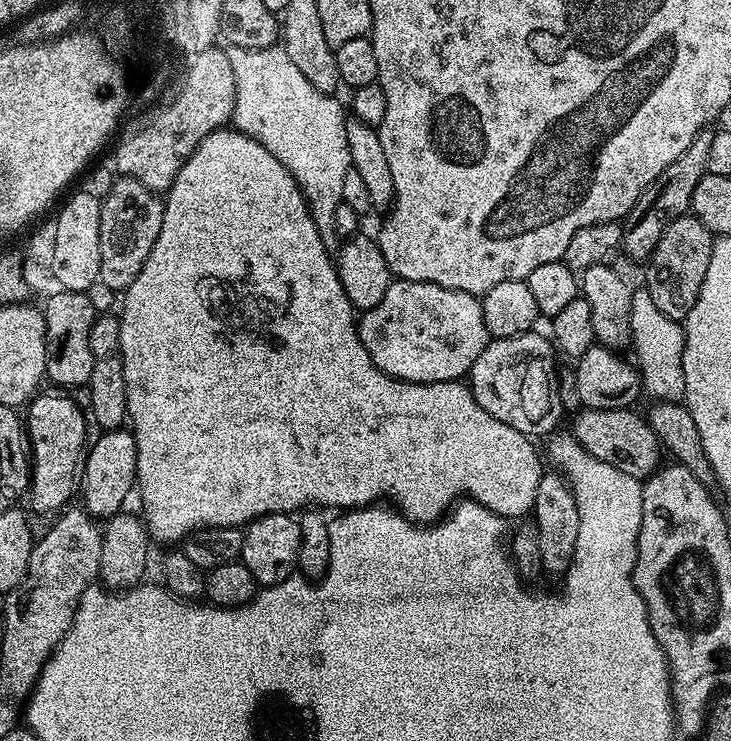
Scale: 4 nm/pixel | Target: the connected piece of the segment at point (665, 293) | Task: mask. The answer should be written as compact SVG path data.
M681 214L675 220L668 221L664 233L658 238L658 246L654 246L646 261L648 273L644 280L648 283L647 296L668 310L684 310L695 304L706 278L706 266L710 266L713 239L713 232L697 216Z

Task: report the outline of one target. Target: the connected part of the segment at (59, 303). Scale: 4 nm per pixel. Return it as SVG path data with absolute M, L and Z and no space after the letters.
M56 290L56 293L42 304L44 321L46 322L46 346L48 347L47 379L61 384L61 389L72 390L87 385L96 357L92 355L90 346L90 330L98 315L98 309L92 305L91 295L88 292L65 292Z

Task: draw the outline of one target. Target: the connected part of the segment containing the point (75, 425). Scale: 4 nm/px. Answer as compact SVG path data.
M52 392L45 396L37 395L26 408L26 435L32 461L32 483L26 493L26 500L27 503L32 503L30 508L33 512L59 513L65 506L73 503L78 492L78 473L86 452L86 412L68 397L71 395L60 395L64 396L55 396Z

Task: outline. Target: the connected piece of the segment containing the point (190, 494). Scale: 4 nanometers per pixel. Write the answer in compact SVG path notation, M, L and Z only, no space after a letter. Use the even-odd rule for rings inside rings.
M225 126L225 127L222 127L222 128L220 128L220 129L218 129L218 131L216 131L216 132L211 132L211 134L209 134L209 136L207 136L207 137L206 137L206 139L204 139L204 141L202 141L202 142L201 142L201 144L200 144L200 145L199 145L199 146L197 146L197 148L196 148L196 149L194 149L194 151L193 151L193 152L192 152L192 156L191 156L191 158L189 158L189 159L188 159L188 160L187 160L187 162L186 162L186 163L185 163L185 164L184 164L184 165L183 165L183 166L182 166L182 170L181 170L181 171L180 171L180 172L179 172L179 174L177 174L177 175L176 175L176 177L175 177L175 178L174 178L174 182L173 182L173 183L172 183L172 186L171 186L171 188L169 188L169 189L168 189L168 191L167 191L167 193L166 193L166 199L165 199L165 200L164 200L164 217L163 217L163 218L162 218L162 226L161 226L161 227L160 227L160 233L159 233L159 234L158 234L158 238L157 238L157 239L156 239L156 241L155 241L155 242L154 242L154 246L153 246L153 247L152 247L152 249L151 249L151 250L150 250L150 254L149 254L149 255L148 255L148 257L147 257L147 258L146 258L146 262L145 262L145 263L144 263L144 265L143 265L143 266L142 266L142 270L141 270L141 271L140 271L140 273L139 273L139 274L138 274L138 278L134 278L134 282L130 282L130 286L129 286L129 287L128 287L128 288L127 288L127 290L126 290L126 291L125 291L125 292L124 292L124 293L123 293L123 296L124 296L124 305L122 305L122 306L121 306L121 308L120 308L120 312L119 312L119 311L118 311L118 319L119 319L119 322L120 322L120 350L119 350L119 353L118 353L118 355L119 355L119 357L120 357L120 359L121 359L121 360L123 360L123 362L124 362L124 381L125 381L125 382L126 382L126 398L127 398L127 399L128 399L128 419L127 419L127 423L128 423L128 424L129 424L129 425L130 425L130 431L131 431L131 434L132 434L132 437L133 437L133 438L134 438L134 442L135 442L135 443L136 443L136 483L137 483L137 485L138 485L138 496L139 496L139 492L140 492L140 500L141 500L141 502L142 502L142 503L144 503L144 512L143 512L143 511L142 511L142 519L143 519L143 521L144 521L144 523L145 523L145 525L146 525L146 527L147 527L147 529L148 529L148 534L149 534L149 537L151 537L151 539L152 539L152 540L153 540L153 541L156 541L156 540L177 540L177 542L180 542L180 541L183 541L183 540L184 540L184 539L185 539L185 538L187 538L187 537L189 537L189 536L191 536L191 535L193 535L193 533L195 533L195 532L196 532L196 531L197 531L197 530L211 530L211 529L213 529L213 528L240 528L240 527L241 527L241 526L247 526L247 525L249 525L249 524L251 524L251 523L252 523L252 521L253 521L253 520L255 520L255 519L256 519L256 517L258 517L258 516L265 516L265 515L266 515L266 514L274 514L274 513L275 513L275 512L286 512L286 513L289 513L289 514L296 514L296 513L299 513L299 512L300 512L300 511L301 511L301 510L304 510L304 509L307 509L307 508L308 508L308 507L309 507L309 506L319 506L319 507L320 507L320 508L321 508L321 509L324 509L324 510L327 510L327 509L326 509L326 508L340 508L340 509L336 509L336 510L351 510L351 509L353 509L353 508L366 508L366 507L369 507L369 506L372 506L372 505L375 505L375 504L376 504L376 503L377 503L377 502L380 502L380 501L383 501L383 500L380 500L380 499L382 499L382 498L383 498L383 496L389 496L389 498L390 498L390 499L392 499L392 500L393 500L393 502L392 502L392 501L391 501L391 503L392 503L392 504L393 504L393 505L395 505L395 507L396 507L396 508L397 508L397 509L398 509L398 511L399 511L399 513L400 513L400 515L402 515L402 516L404 516L404 517L406 517L406 519L407 519L407 520L410 520L410 521L413 521L413 522L415 522L415 523L417 523L417 524L419 524L419 525L421 525L421 526L427 526L427 525L429 525L429 524L431 524L431 523L433 523L433 522L436 522L436 521L439 521L439 520L440 520L440 519L441 519L441 517L443 517L443 516L444 516L444 515L445 515L445 513L447 513L447 512L448 512L448 511L449 511L449 509L451 509L451 508L452 508L452 507L453 507L453 505L455 505L455 504L456 504L456 503L457 503L457 502L459 502L459 501L461 501L461 500L463 500L463 499L465 499L465 498L467 498L467 499L470 499L470 500L477 500L477 501L478 501L478 503L479 503L479 504L481 504L481 505L482 505L482 506L486 506L486 507L487 507L487 508L489 508L489 510L491 510L491 512L497 512L497 514L498 514L498 515L499 515L499 516L501 516L501 518L509 518L509 517L508 517L508 516L520 516L520 517L516 517L516 518L524 518L524 517L527 517L527 516L528 516L528 515L529 515L529 513L531 513L531 512L532 512L532 511L533 511L533 508L534 508L534 506L535 506L535 499L536 499L536 497L537 497L537 493L538 493L538 484L539 484L539 480L540 480L540 479L542 479L542 478L543 478L543 476L544 476L544 474L545 474L545 473L546 473L546 468L545 468L545 467L543 467L543 466L542 466L542 465L540 465L540 456L539 456L539 454L538 454L538 453L536 453L536 448L535 448L535 446L534 446L534 445L532 445L532 444L535 444L535 443L533 443L533 441L532 441L532 440L531 440L531 439L529 439L529 437L527 437L527 436L523 436L523 434L521 434L521 432L519 432L519 431L518 431L518 430L514 430L514 429L513 429L513 428L511 428L511 427L510 427L510 426L506 426L506 422L498 422L498 418L494 418L494 417L493 417L493 416L491 416L491 415L490 415L490 414L486 414L486 410L482 410L482 406L478 406L478 402L477 402L477 401L476 401L476 400L475 400L475 399L474 399L474 397L473 397L473 396L472 396L472 390L471 390L471 387L469 387L469 385L468 385L468 384L467 384L467 383L464 383L464 382L461 382L461 381L460 381L460 380L447 380L447 381L446 381L446 382L434 382L434 383L433 383L433 384L415 384L415 383L414 383L414 382L406 382L406 381L405 381L405 380L396 380L396 379L394 379L394 378L393 378L393 377L392 377L392 376L387 376L387 375L386 375L386 374L385 374L385 373L384 373L384 372L383 372L383 371L382 371L382 370L378 370L378 366L374 366L374 362L373 362L373 361L372 361L372 359L371 359L371 358L370 358L370 354L369 354L369 353L368 353L368 351L367 351L367 350L366 350L366 349L364 349L364 343L362 343L362 342L361 342L361 340L360 340L360 334L359 334L359 331L358 331L358 320L357 320L357 317L356 317L356 316L355 316L355 315L354 315L354 309L353 309L353 306L352 306L352 304L351 304L351 303L350 303L350 302L349 302L349 301L348 301L348 295L347 295L347 294L346 294L346 293L345 293L345 292L344 292L344 283L342 283L342 281L340 281L340 273L339 273L339 271L338 271L338 268L337 268L337 265L336 265L336 264L335 264L335 263L334 263L334 260L333 260L333 257L330 257L330 256L328 256L328 254L327 254L327 252L326 252L326 248L325 248L325 247L324 247L324 246L322 246L322 238L320 238L320 237L319 237L319 234L318 234L318 227L316 227L316 225L315 225L315 224L314 224L314 218L312 218L312 217L311 217L311 210L310 210L310 209L309 209L309 208L308 208L308 201L307 201L307 200L305 200L305 198L304 198L304 195L303 195L303 193L302 193L302 192L301 192L301 190L300 190L300 185L298 185L298 184L297 184L297 183L296 183L296 180L295 180L295 178L294 178L294 177L293 177L293 176L292 176L292 174L291 174L291 172L290 172L290 170L288 170L288 169L287 169L287 168L286 168L286 166L284 166L284 165L283 165L283 164L282 164L282 162L280 162L280 161L279 161L279 160L278 160L278 158L276 158L276 157L275 157L275 156L274 156L274 154L272 154L272 153L271 153L271 152L270 152L270 150L268 150L268 149L267 149L267 148L266 148L266 146L264 146L264 145L262 145L262 144L260 144L260 143L259 143L259 141L257 141L257 140L256 140L256 139L255 139L255 138L254 138L254 137L252 137L252 136L248 136L248 135L245 135L245 134L243 134L243 132L239 132L239 131L237 131L237 130L233 130L233 129L232 129L232 128L231 128L231 127L228 127L228 126Z

